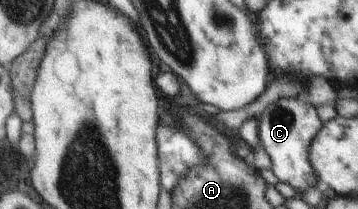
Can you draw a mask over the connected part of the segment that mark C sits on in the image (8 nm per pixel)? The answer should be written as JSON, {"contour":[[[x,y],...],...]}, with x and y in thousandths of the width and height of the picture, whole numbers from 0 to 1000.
{"contour":[[[785,464],[749,498],[721,574],[723,694],[740,713],[757,761],[757,813],[788,876],[852,923],[863,895],[888,885],[885,823],[863,775],[863,699],[897,622],[902,589],[891,545],[863,488],[832,464]]]}

